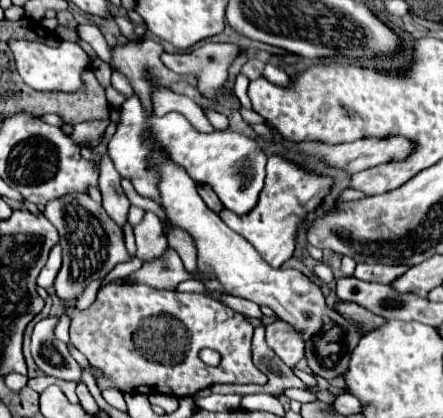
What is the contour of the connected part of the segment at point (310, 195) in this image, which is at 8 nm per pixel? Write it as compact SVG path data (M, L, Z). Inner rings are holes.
M278 154L268 158L266 172L268 172L266 184L264 184L260 202L254 208L254 212L248 212L246 216L238 216L238 214L232 214L230 210L222 210L220 218L224 220L224 224L228 228L232 228L240 236L244 236L250 244L254 244L254 248L272 268L280 268L294 254L296 236L298 236L298 230L304 220L302 214L314 212L322 206L324 196L330 194L332 178L304 170L296 162L286 160Z

